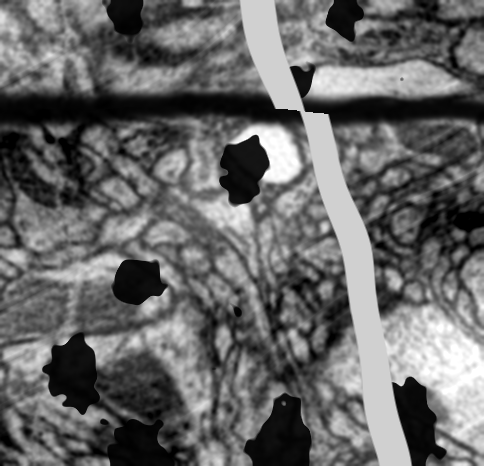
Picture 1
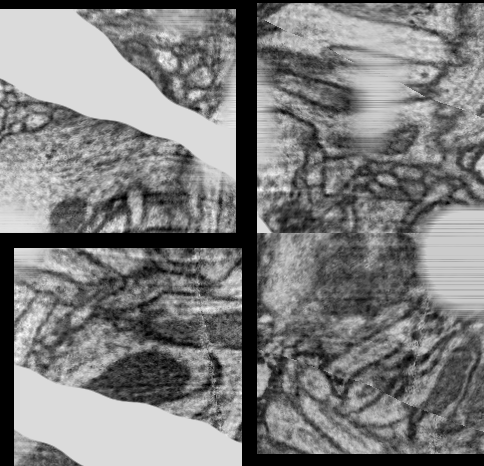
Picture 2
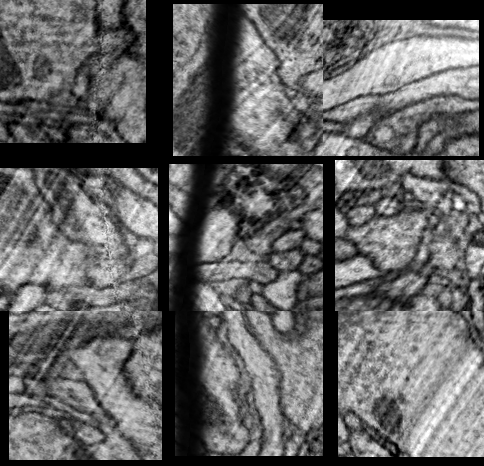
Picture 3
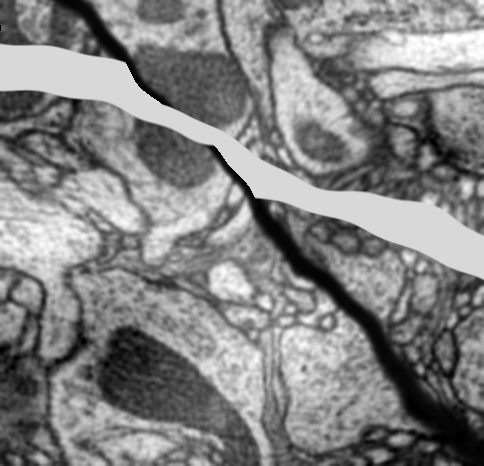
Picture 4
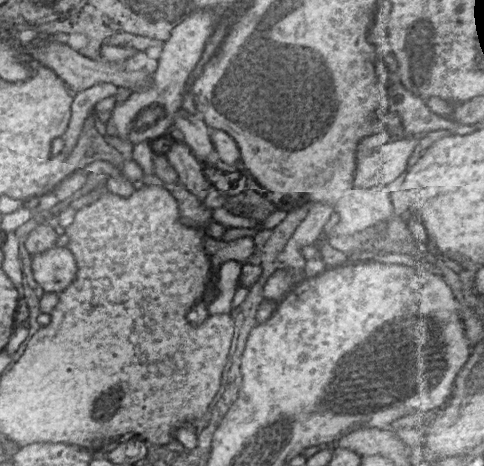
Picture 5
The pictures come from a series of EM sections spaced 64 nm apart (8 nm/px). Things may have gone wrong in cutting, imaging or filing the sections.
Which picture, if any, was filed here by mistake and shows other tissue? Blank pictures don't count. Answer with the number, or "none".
none

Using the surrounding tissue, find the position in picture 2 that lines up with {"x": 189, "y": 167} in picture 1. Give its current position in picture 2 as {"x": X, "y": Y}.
{"x": 302, "y": 390}

